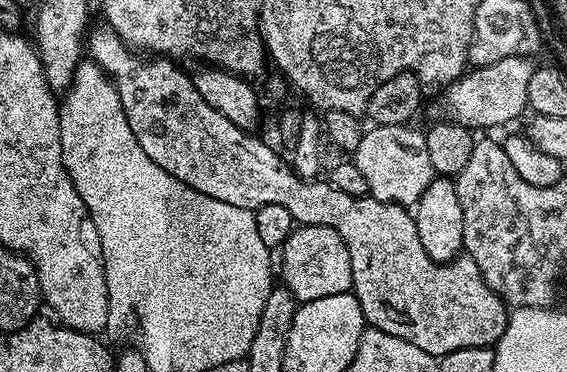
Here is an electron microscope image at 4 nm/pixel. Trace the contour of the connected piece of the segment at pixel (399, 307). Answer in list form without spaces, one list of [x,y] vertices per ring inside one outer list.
[[[100,24],[100,27],[96,31],[94,30],[90,34],[90,50],[92,46],[92,54],[90,54],[91,61],[95,62],[115,82],[116,91],[122,100],[122,112],[130,124],[130,132],[134,132],[134,140],[138,140],[142,152],[146,152],[146,156],[150,156],[150,160],[154,160],[154,164],[158,164],[158,168],[170,172],[170,176],[174,176],[182,184],[186,184],[190,188],[194,188],[214,200],[223,200],[225,204],[234,204],[234,208],[246,208],[255,212],[261,210],[266,204],[282,204],[282,208],[286,208],[286,212],[290,212],[293,223],[300,226],[329,226],[330,228],[334,228],[334,232],[338,232],[338,236],[342,236],[342,244],[346,244],[346,252],[350,252],[352,290],[364,313],[364,321],[371,329],[381,330],[390,336],[398,336],[398,340],[410,340],[410,344],[422,348],[422,352],[433,356],[443,356],[450,352],[458,352],[462,348],[495,347],[497,340],[502,336],[502,332],[506,332],[510,310],[506,303],[488,287],[486,280],[482,280],[482,272],[478,272],[478,264],[474,264],[474,260],[468,254],[461,253],[459,256],[453,258],[451,262],[435,262],[434,260],[430,260],[430,256],[426,256],[426,248],[422,248],[422,240],[418,240],[418,228],[416,227],[415,217],[405,207],[393,202],[383,202],[371,196],[366,198],[346,196],[346,192],[338,192],[338,188],[334,188],[331,181],[328,180],[300,179],[291,165],[285,159],[284,162],[280,159],[280,154],[274,147],[267,146],[260,138],[255,138],[257,136],[255,133],[238,128],[238,124],[230,124],[230,120],[226,120],[226,116],[222,116],[222,112],[214,112],[214,108],[210,108],[210,104],[206,104],[206,100],[202,100],[202,96],[194,88],[191,77],[187,73],[184,75],[176,67],[179,65],[175,61],[167,60],[162,56],[153,58],[141,56],[139,53],[133,52],[107,25]]]

